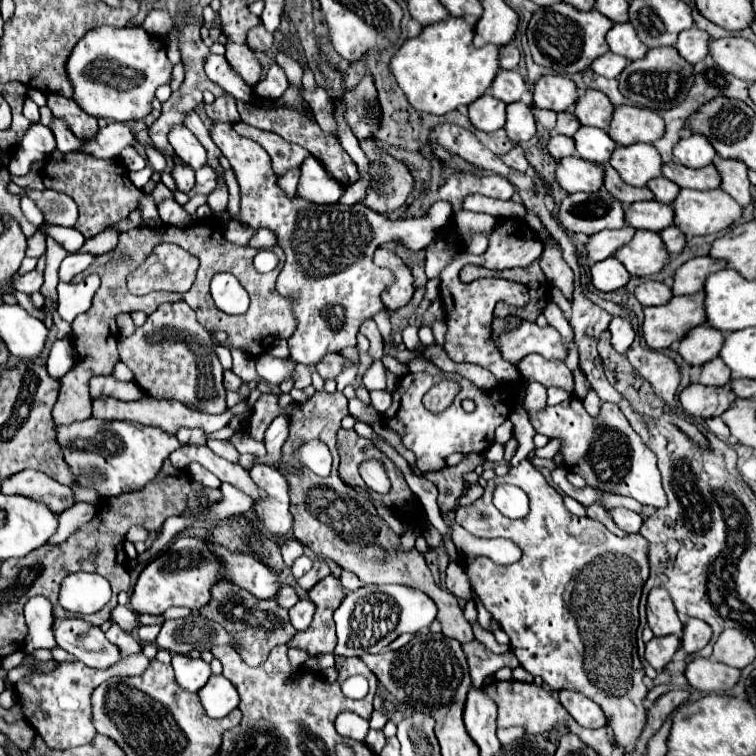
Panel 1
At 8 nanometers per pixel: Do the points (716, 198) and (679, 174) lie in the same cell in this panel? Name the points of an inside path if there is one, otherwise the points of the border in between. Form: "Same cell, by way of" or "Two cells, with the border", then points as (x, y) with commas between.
Two cells, with the border (680, 188), (687, 188), (697, 191), (708, 191), (711, 189), (720, 188)

